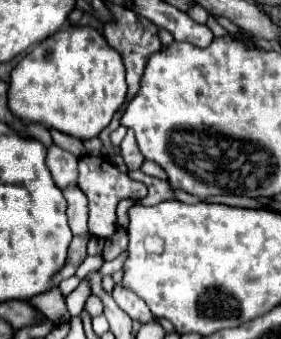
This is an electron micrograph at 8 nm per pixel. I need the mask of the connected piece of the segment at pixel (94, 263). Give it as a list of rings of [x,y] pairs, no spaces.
[[[94,255],[94,257],[86,257],[84,259],[84,263],[78,267],[78,271],[76,271],[76,277],[82,281],[84,277],[86,277],[86,273],[90,273],[90,271],[96,271],[96,269],[100,269],[104,265],[104,257],[102,255]]]

